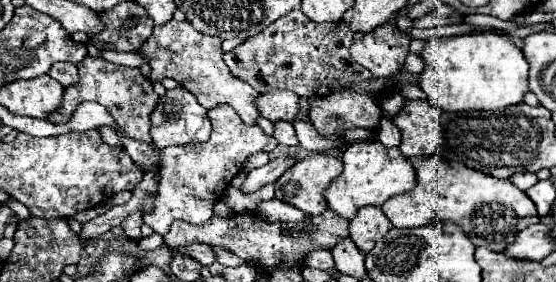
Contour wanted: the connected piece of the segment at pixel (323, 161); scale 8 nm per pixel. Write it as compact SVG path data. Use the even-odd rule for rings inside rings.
M314 153L308 155L306 159L300 159L298 165L294 165L294 169L290 169L290 173L284 173L274 185L276 185L276 197L280 201L286 201L298 209L302 209L308 215L320 215L328 209L324 191L326 187L330 187L330 183L342 173L342 161L334 155L328 153Z

